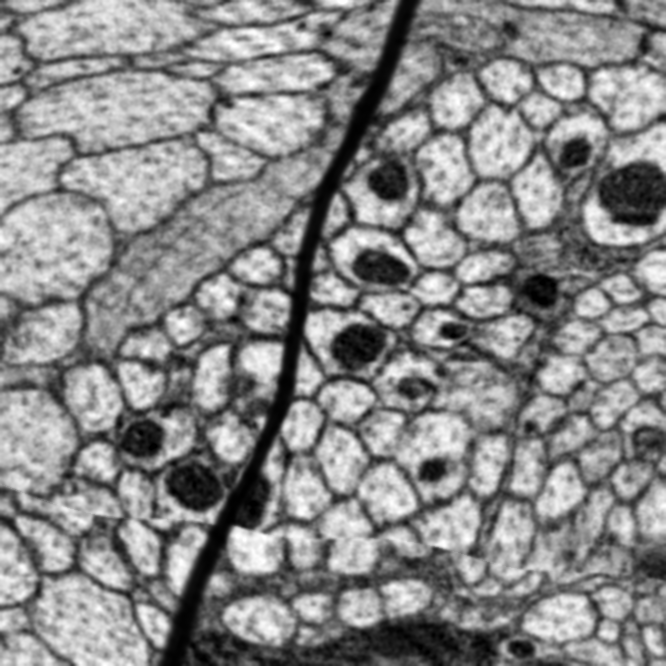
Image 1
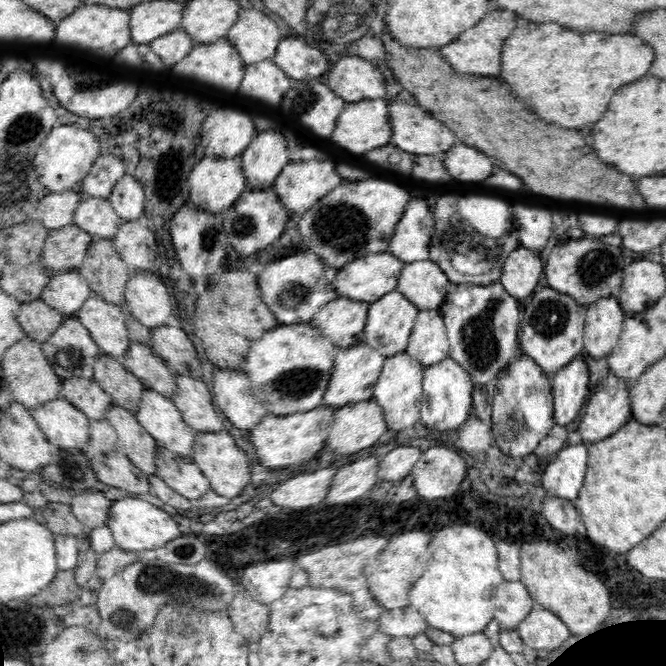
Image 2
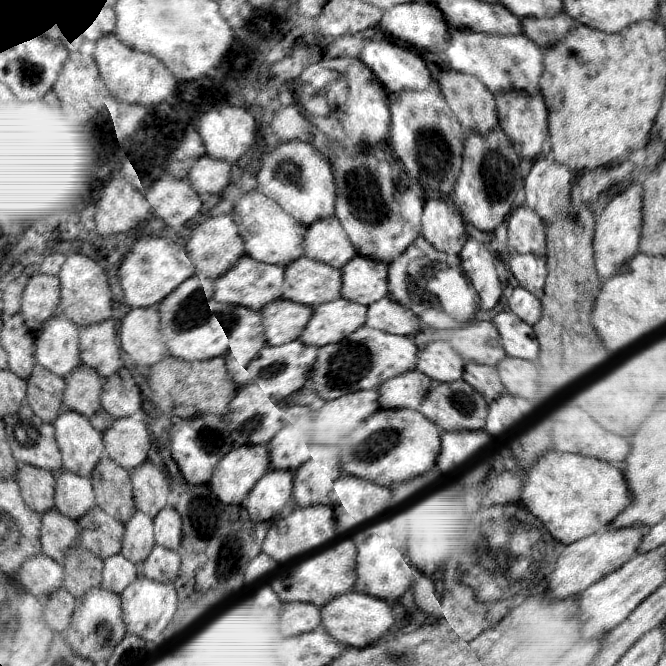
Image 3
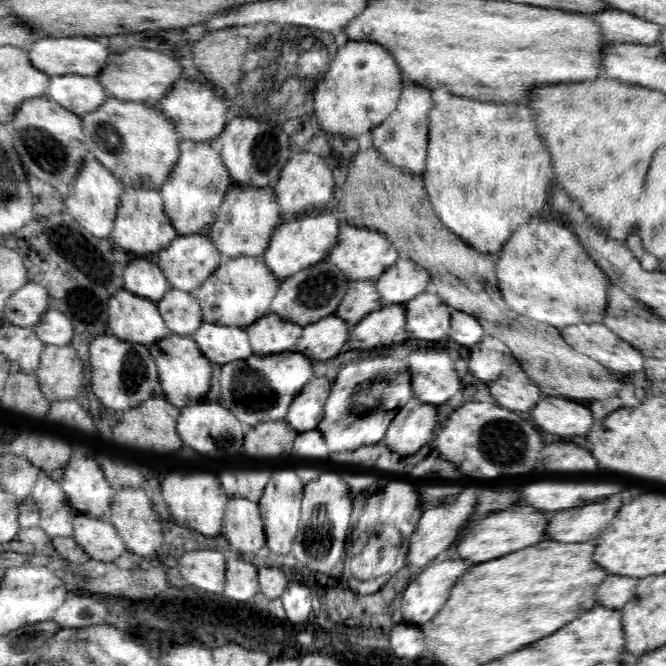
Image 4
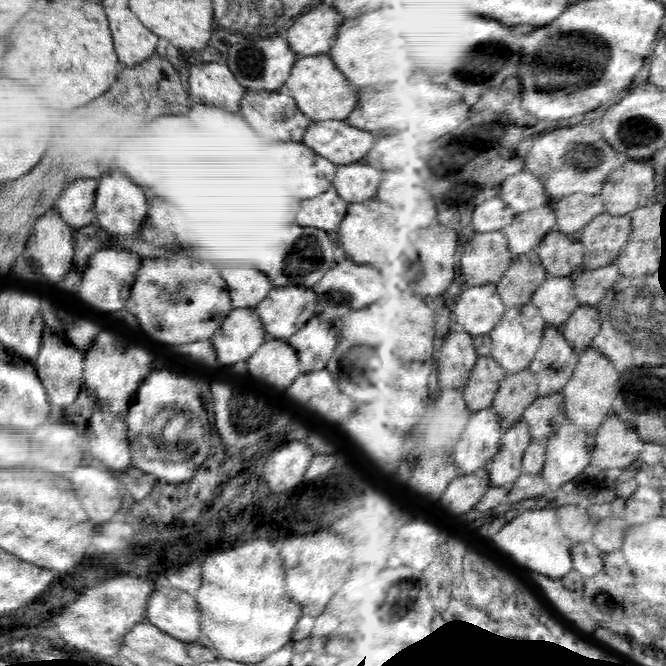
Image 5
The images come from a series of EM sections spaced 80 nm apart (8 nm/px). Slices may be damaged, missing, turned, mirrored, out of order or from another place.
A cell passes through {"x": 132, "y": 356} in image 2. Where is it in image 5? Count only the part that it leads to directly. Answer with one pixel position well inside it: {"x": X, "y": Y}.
{"x": 486, "y": 378}

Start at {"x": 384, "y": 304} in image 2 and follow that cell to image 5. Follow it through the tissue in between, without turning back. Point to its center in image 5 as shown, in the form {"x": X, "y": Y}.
{"x": 273, "y": 364}

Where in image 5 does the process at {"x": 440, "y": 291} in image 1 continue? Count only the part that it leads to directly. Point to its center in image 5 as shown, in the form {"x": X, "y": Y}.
{"x": 355, "y": 182}

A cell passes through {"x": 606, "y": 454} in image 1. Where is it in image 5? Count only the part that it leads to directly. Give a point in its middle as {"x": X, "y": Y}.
{"x": 517, "y": 390}

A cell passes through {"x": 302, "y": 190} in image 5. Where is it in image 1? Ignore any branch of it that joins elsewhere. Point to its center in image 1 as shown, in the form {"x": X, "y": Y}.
{"x": 370, "y": 259}

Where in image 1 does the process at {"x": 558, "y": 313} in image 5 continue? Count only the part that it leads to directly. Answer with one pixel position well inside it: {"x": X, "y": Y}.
{"x": 654, "y": 373}

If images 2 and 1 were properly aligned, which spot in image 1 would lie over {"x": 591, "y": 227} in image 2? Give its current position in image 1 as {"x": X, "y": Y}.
{"x": 150, "y": 402}

